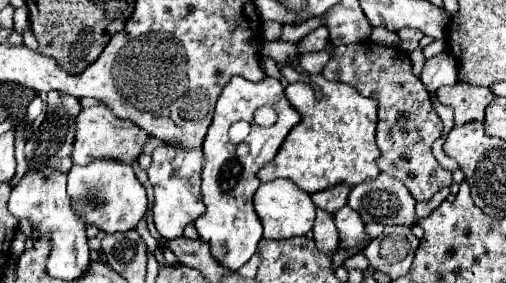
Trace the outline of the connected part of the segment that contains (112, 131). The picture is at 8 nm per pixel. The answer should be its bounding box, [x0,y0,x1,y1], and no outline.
[72,104,150,164]

